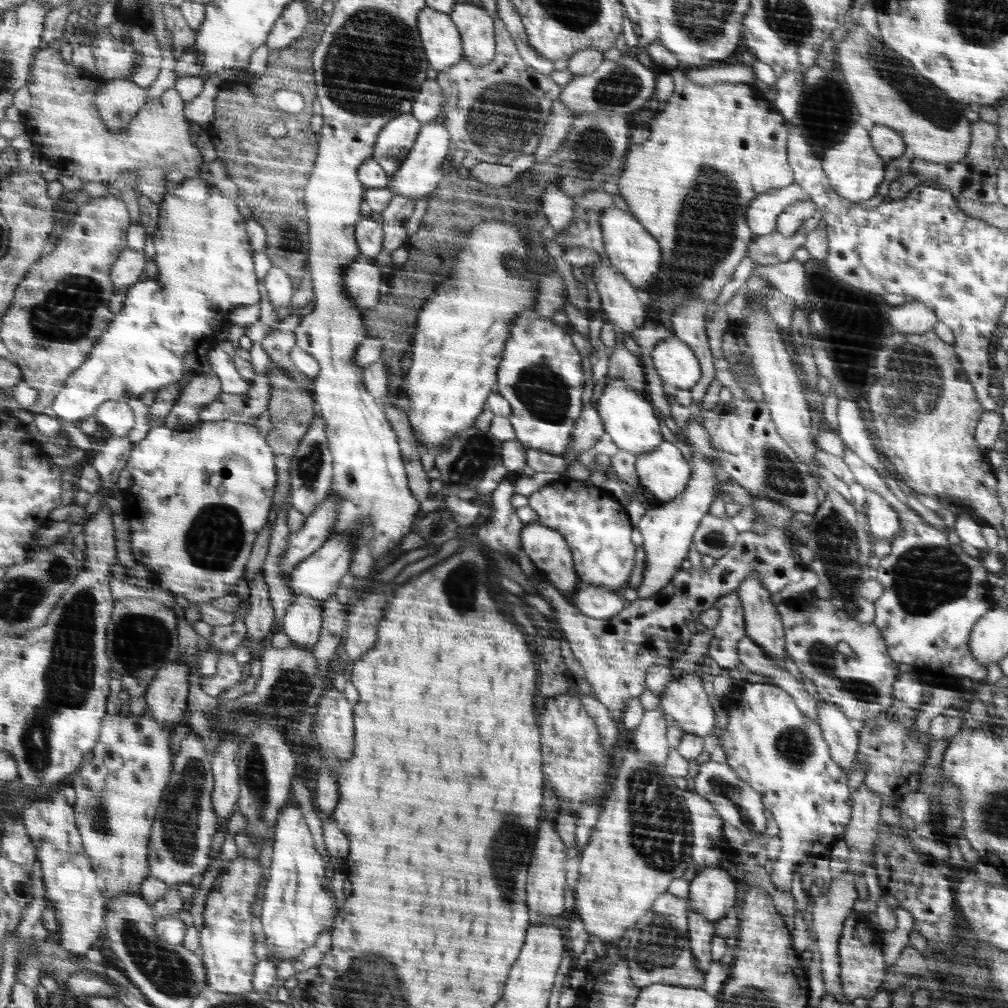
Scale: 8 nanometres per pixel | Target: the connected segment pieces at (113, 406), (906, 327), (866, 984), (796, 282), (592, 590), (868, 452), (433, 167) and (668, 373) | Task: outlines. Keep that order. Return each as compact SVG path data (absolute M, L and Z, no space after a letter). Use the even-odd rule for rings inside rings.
M109 400L99 408L97 418L114 436L128 437L136 428L136 412L128 400Z
M909 299L903 305L897 305L889 310L888 324L892 330L912 334L932 332L936 324L940 324L940 318L936 317L931 308L924 303Z
M853 910L846 920L844 920L844 928L842 936L840 936L838 944L838 955L840 955L840 981L842 981L842 989L846 998L852 1002L855 998L874 997L877 993L878 986L884 980L884 960L882 960L882 948L870 948L874 944L874 936L868 928L868 922L864 915Z
M792 257L790 260L771 265L756 265L754 276L766 278L780 292L785 292L794 299L796 306L808 305L808 296L804 292L806 272L804 265Z
M579 582L579 587L567 597L586 616L595 619L611 619L624 610L624 598L618 592Z
M859 398L842 399L838 401L838 431L837 434L842 438L862 461L872 465L878 475L882 475L890 491L902 502L907 502L907 496L904 494L897 480L890 476L885 462L880 462L878 453L872 444L872 435L866 429L864 420L860 417L861 401Z
M430 122L424 125L418 138L415 140L415 147L411 148L410 154L404 159L402 166L394 176L389 178L386 188L396 191L396 195L410 198L416 203L420 198L434 193L437 185L443 178L442 164L448 153L448 146L451 142L451 133L443 123Z
M676 336L660 341L651 352L651 357L663 382L678 389L691 389L702 378L699 357Z

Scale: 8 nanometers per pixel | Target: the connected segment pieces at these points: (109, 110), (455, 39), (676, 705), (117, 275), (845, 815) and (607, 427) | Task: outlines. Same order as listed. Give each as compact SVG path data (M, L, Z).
M112 80L100 92L100 113L112 133L122 133L150 102L148 89L132 80Z
M428 6L418 12L418 30L430 68L447 71L462 61L463 44L455 21L449 13Z
M696 674L673 677L660 696L660 707L687 736L705 737L714 730L714 710Z
M128 248L120 255L116 266L112 269L112 280L116 284L118 298L123 295L124 290L142 278L146 270L147 257L144 250L134 250L134 248Z
M748 683L742 690L734 688L725 696L728 728L718 743L726 755L726 763L740 779L748 782L761 795L762 804L774 814L780 826L782 854L770 873L778 890L791 891L796 864L808 854L828 854L838 834L844 834L854 810L846 771L831 756L821 726L800 712L795 697L770 683Z
M607 377L605 388L597 401L598 414L602 419L605 432L608 432L612 442L619 449L630 452L635 457L646 455L655 451L662 444L662 434L660 434L660 422L654 414L652 404L644 398L644 394L638 391L624 380L612 380Z

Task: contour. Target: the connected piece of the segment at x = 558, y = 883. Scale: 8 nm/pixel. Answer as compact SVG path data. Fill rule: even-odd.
M544 820L540 824L540 844L536 844L536 856L532 856L532 872L528 872L528 904L532 904L532 926L558 922L568 912L568 880L566 862L568 844L560 836L560 824L556 820Z

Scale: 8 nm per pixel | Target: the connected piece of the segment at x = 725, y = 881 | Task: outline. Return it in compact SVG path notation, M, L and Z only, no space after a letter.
M710 867L701 870L690 881L688 904L692 912L700 912L708 922L724 918L734 904L736 884L722 868Z

